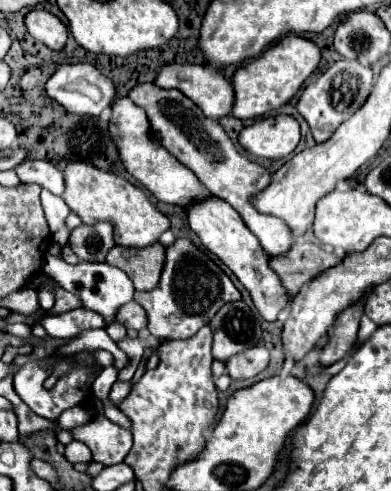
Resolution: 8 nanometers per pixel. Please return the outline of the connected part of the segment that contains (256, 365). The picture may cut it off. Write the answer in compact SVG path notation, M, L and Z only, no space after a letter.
M254 346L246 352L234 354L226 360L226 374L234 380L246 380L260 374L268 364L268 350L264 346Z

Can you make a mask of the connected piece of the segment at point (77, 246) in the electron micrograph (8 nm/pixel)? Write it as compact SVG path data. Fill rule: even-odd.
M96 222L82 224L70 232L68 244L72 252L84 262L104 262L106 254L114 246L112 224Z

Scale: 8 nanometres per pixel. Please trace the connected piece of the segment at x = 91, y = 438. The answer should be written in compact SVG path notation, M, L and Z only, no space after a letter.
M94 414L90 422L72 428L70 434L74 440L84 442L92 450L94 462L104 466L122 462L132 448L132 434L126 428L110 422L106 416Z

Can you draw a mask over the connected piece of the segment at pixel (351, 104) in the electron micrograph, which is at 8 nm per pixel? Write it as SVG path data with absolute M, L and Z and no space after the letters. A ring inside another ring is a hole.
M336 60L318 80L310 82L304 88L296 108L306 118L314 140L326 142L342 122L346 122L354 112L358 112L364 106L372 88L374 88L372 68L366 68L356 60Z

